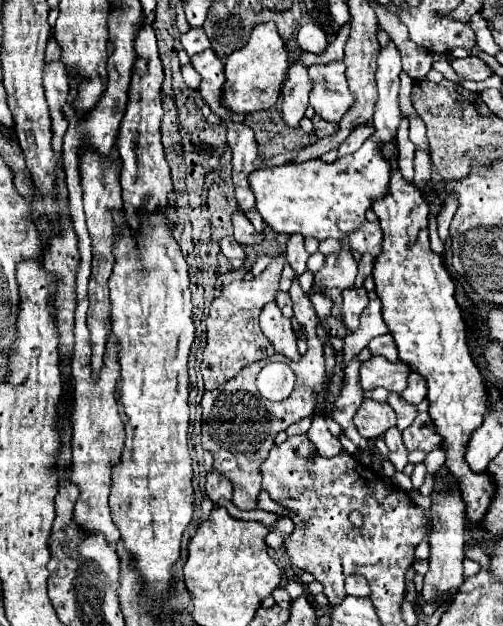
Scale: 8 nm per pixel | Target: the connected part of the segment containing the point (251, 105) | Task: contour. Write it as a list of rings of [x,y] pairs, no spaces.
[[[272,22],[254,26],[248,44],[242,46],[240,50],[234,50],[226,58],[226,66],[224,66],[224,70],[226,70],[226,84],[224,84],[226,106],[236,114],[248,114],[248,112],[272,108],[280,96],[284,74],[288,74],[288,66],[290,66],[288,52],[286,52],[286,46],[282,42],[276,26],[272,26]]]

